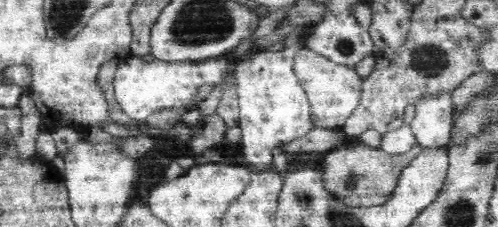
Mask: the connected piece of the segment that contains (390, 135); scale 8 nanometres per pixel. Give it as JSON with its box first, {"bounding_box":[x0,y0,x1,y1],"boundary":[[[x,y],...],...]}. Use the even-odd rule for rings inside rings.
{"bounding_box":[380,104,417,155],"boundary":[[[409,104],[405,106],[403,125],[395,131],[390,131],[382,134],[382,141],[380,148],[391,155],[399,155],[407,153],[417,145],[417,140],[413,130],[411,129],[411,122],[416,115],[416,104]]]}

